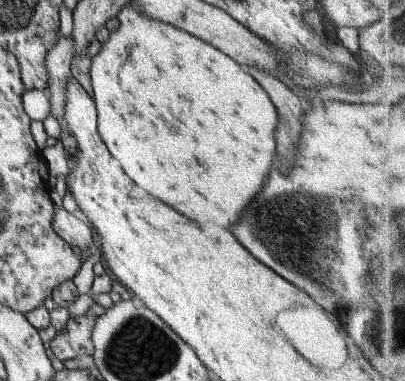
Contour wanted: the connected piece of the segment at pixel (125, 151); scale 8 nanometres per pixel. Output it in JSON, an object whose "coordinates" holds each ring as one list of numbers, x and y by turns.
{"coordinates":[[149,18,148,21,154,21,150,25,154,27,156,35,150,35,146,39,150,39,150,47,142,47,142,43,146,43,146,39,130,37,128,31,124,29,115,29,110,31,109,37,100,43,99,52,92,57,90,67,90,79,92,83,93,100,97,111,97,128,100,139,104,141,104,145,108,147,108,151,114,159,120,162,121,168,126,175,144,187,148,193,152,193,154,197,158,197,160,201,164,201,166,205,170,205,172,209,176,209,178,213,182,213,184,217,188,217,190,221,198,221,208,223,214,221,218,225,230,227,236,225,236,221,240,221,240,217,244,215,244,209,254,201,256,193,260,193,264,179,272,167,274,155,277,157,277,137,276,129,278,129,278,112,270,96,264,91,264,88,249,74,247,68,240,66,228,55,224,55,214,45,196,37,191,33,186,33,184,29,174,29,172,25,164,25,164,22]]}

